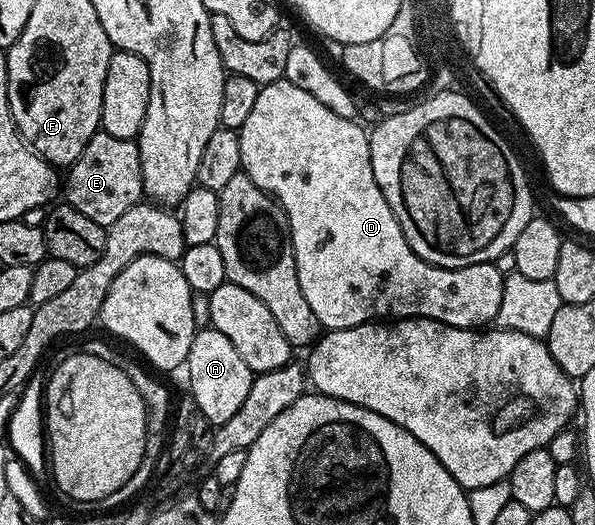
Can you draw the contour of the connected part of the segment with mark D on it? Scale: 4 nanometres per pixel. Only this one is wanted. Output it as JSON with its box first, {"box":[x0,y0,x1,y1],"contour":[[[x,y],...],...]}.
{"box":[239,78,505,331],"contour":[[[285,78],[277,79],[274,83],[267,83],[261,87],[259,97],[255,97],[255,105],[251,108],[251,114],[247,116],[247,121],[243,121],[243,125],[239,129],[241,136],[239,149],[241,150],[241,165],[244,174],[248,175],[249,180],[255,185],[259,185],[259,189],[263,189],[268,195],[273,196],[285,210],[291,241],[293,242],[295,265],[299,273],[299,289],[303,289],[303,297],[307,297],[307,305],[311,305],[311,313],[315,313],[315,317],[319,317],[325,331],[351,329],[355,325],[388,319],[393,321],[399,319],[434,319],[452,327],[470,329],[481,329],[492,324],[499,313],[499,301],[503,301],[505,276],[501,275],[494,262],[476,263],[470,267],[436,267],[434,263],[423,261],[423,257],[414,253],[395,217],[395,213],[391,209],[391,205],[387,205],[387,201],[375,181],[375,173],[371,169],[369,135],[364,129],[366,130],[360,122],[347,117],[339,117],[339,113],[331,113],[331,109],[327,109],[327,105],[315,101],[315,97],[311,97],[311,93],[299,89],[299,85],[291,85],[291,81],[287,81]]]}

